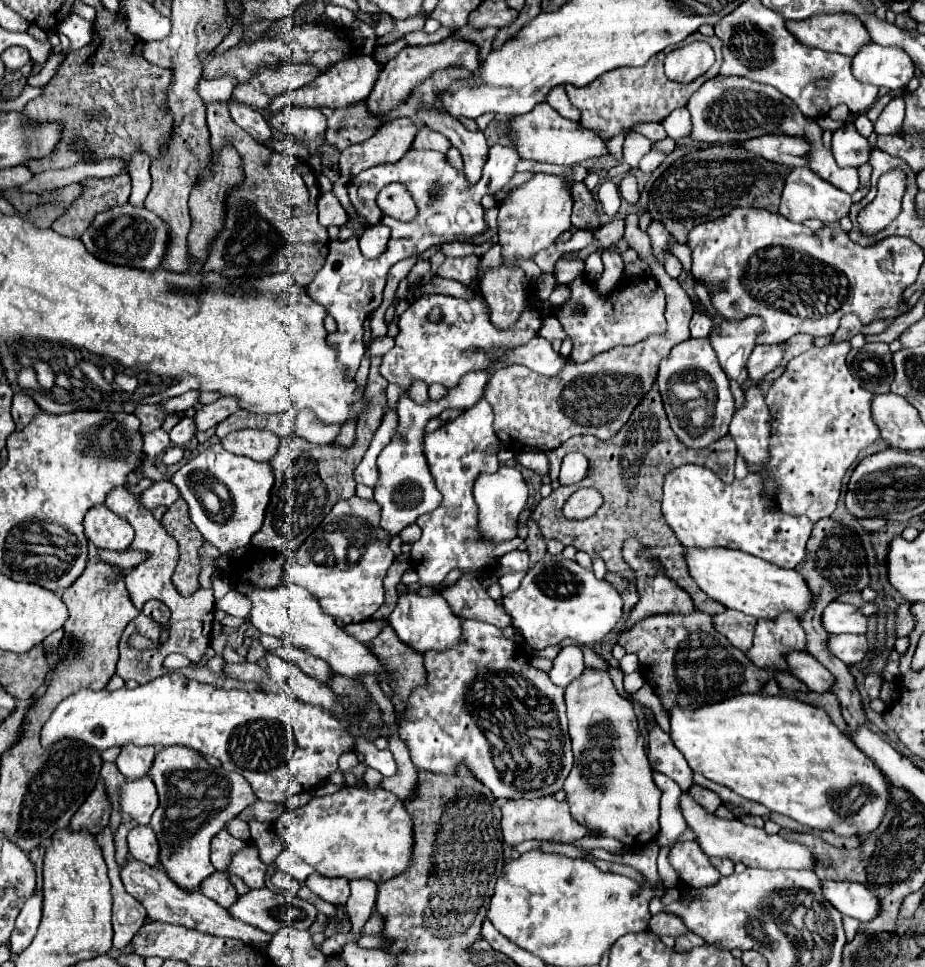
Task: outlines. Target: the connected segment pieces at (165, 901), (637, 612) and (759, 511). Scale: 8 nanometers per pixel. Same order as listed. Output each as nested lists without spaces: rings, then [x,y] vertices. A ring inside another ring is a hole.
[[[132,857],[126,859],[126,863],[120,867],[120,879],[124,883],[126,893],[132,895],[136,901],[140,901],[144,905],[144,909],[148,911],[148,917],[154,921],[184,925],[184,927],[190,927],[190,929],[196,929],[202,933],[240,939],[244,943],[270,943],[270,939],[272,939],[270,933],[264,933],[264,931],[228,915],[226,909],[218,907],[218,903],[208,899],[200,889],[198,891],[182,891],[178,885],[174,885],[174,881],[162,869],[148,867]]]
[[[632,537],[626,539],[626,543],[622,545],[622,557],[630,565],[630,569],[636,573],[636,587],[640,593],[638,605],[630,611],[630,617],[626,619],[626,627],[632,627],[634,623],[638,623],[640,619],[644,619],[648,615],[658,615],[658,613],[688,615],[694,609],[690,595],[686,595],[686,591],[682,591],[666,573],[662,573],[662,565],[654,563],[654,557],[644,549],[644,545],[638,539],[632,539]]]
[[[682,465],[674,469],[666,481],[664,481],[664,501],[662,501],[662,513],[666,523],[676,533],[678,541],[684,547],[728,547],[728,549],[740,549],[754,557],[760,557],[764,561],[770,561],[784,569],[794,569],[806,553],[806,541],[812,531],[812,521],[804,515],[786,515],[780,511],[774,511],[770,499],[766,499],[762,477],[760,475],[746,475],[746,479],[734,479],[734,483],[724,485],[710,469],[700,465]]]

